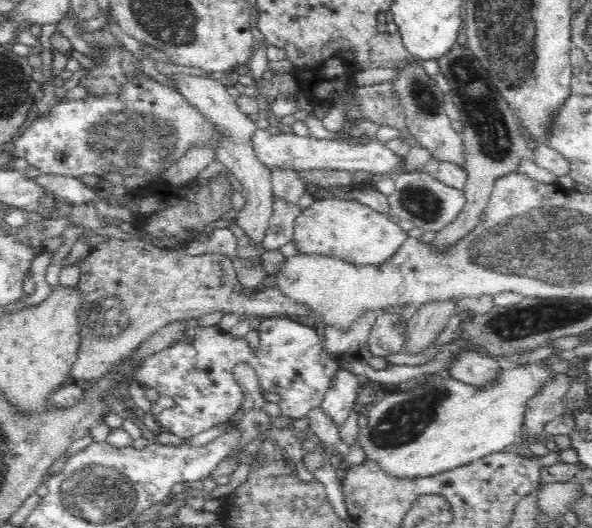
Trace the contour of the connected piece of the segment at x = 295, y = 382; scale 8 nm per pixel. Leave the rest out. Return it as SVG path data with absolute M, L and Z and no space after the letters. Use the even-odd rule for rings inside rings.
M278 316L262 318L259 332L259 344L253 346L245 335L233 336L230 333L222 332L218 326L212 324L207 327L189 328L187 334L173 348L169 348L167 352L161 352L161 354L149 358L147 362L143 362L142 372L138 375L139 383L155 389L159 395L167 394L175 400L174 409L165 410L157 416L157 422L161 428L165 427L168 432L186 440L219 423L228 424L231 416L243 409L243 404L247 400L244 388L239 386L233 374L233 368L241 362L247 362L255 369L259 377L260 387L265 393L279 396L283 415L293 419L301 419L306 417L311 408L320 406L324 402L329 384L331 384L331 380L339 368L337 361L331 360L324 349L320 328L295 322L289 317ZM186 336L193 336L193 344L187 342Z

